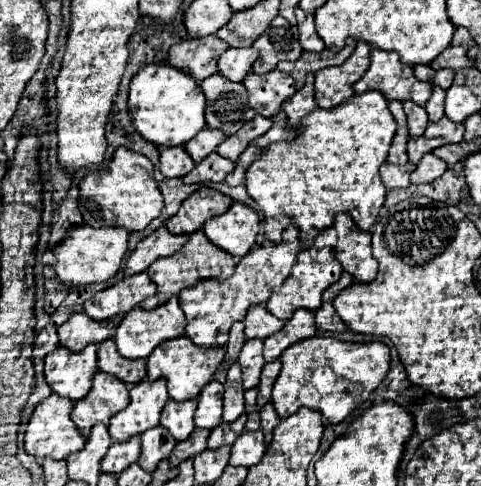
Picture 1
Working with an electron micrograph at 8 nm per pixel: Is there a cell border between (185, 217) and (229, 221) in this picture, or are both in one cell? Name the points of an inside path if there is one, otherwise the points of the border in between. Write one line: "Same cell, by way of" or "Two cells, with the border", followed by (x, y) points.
Two cells, with the border (202, 229), (202, 226), (210, 218), (215, 218), (227, 212), (234, 202)

